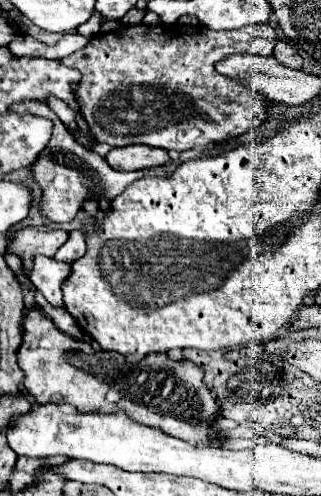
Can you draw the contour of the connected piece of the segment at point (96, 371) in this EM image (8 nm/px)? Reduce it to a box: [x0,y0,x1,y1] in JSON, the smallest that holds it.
[16,308,218,447]

